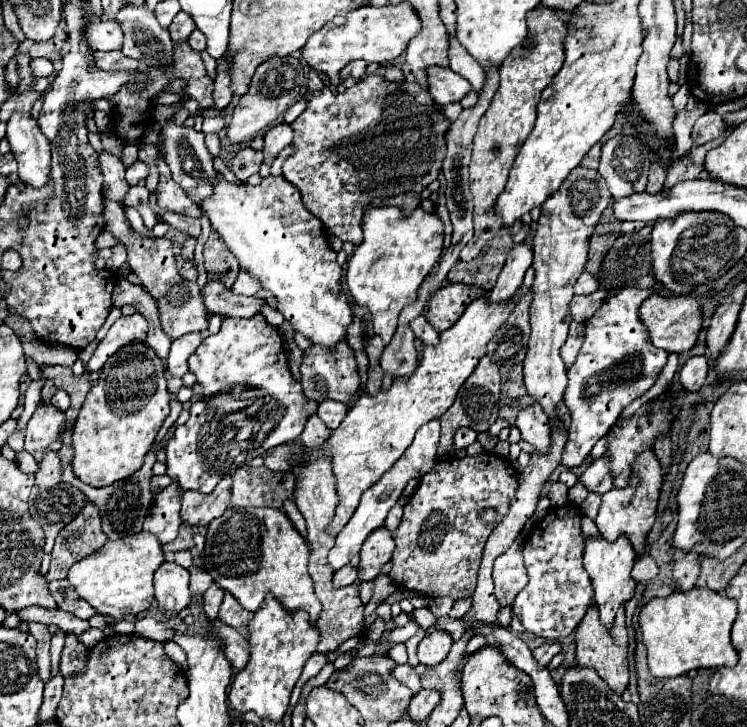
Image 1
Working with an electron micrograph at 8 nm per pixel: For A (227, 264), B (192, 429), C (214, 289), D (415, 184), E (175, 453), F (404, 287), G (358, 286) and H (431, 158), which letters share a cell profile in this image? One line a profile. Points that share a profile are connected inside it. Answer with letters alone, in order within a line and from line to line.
A
B E
C
D H
F G

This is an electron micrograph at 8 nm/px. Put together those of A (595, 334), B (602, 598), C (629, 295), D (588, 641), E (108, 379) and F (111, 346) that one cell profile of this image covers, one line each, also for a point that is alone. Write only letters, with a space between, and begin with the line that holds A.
A C
B
D
E
F

